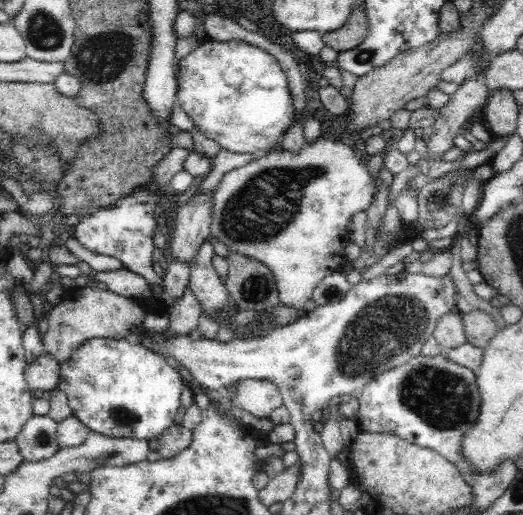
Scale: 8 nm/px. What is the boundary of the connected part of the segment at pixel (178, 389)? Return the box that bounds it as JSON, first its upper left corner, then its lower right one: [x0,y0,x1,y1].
[60,338,276,442]

